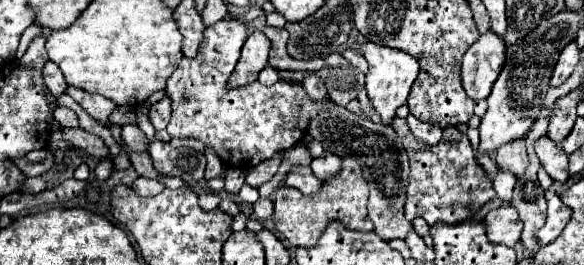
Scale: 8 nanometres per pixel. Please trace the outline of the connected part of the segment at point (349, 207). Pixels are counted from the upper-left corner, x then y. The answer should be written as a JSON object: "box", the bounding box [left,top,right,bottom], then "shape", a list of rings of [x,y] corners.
{"box":[274,163,372,247],"shape":[[[344,163],[342,169],[338,171],[338,175],[322,181],[322,187],[312,193],[312,195],[304,195],[302,191],[290,189],[286,185],[278,187],[274,191],[274,225],[278,229],[278,233],[294,247],[310,247],[314,245],[324,227],[332,221],[338,219],[342,221],[348,229],[356,229],[356,231],[372,231],[372,221],[366,215],[366,201],[368,201],[368,183],[362,177],[360,165],[358,163]]]}

